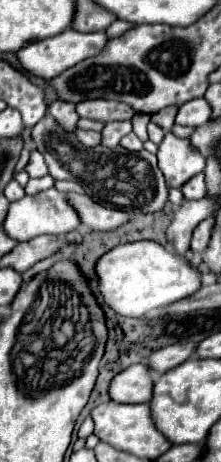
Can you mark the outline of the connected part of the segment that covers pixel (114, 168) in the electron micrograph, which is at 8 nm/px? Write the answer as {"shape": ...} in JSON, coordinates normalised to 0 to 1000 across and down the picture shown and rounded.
{"shape":[[[208,247],[145,277],[145,303],[163,312],[163,325],[199,338],[217,377],[244,390],[344,390],[353,398],[371,398],[389,420],[462,446],[579,446],[597,459],[715,459],[760,433],[760,403],[706,355],[706,338],[661,325],[588,329],[552,325],[552,316],[516,325],[480,325],[471,316],[452,316],[452,325],[380,320],[362,307],[317,303],[317,290],[281,273],[262,273],[262,264],[226,247]]]}

